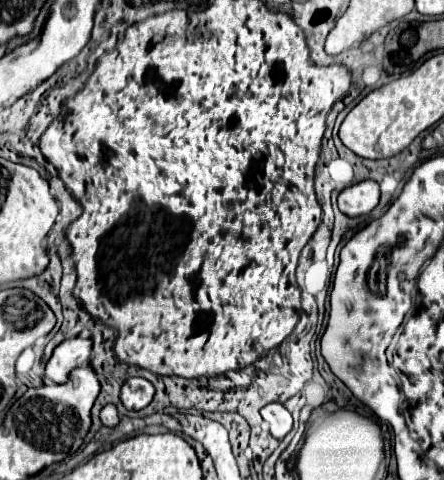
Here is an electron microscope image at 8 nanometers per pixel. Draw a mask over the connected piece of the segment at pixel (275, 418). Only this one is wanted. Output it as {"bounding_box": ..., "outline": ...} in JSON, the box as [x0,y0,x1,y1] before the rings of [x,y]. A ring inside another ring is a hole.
{"bounding_box":[261,403,293,439],"outline":[[[269,403],[261,409],[261,417],[269,423],[269,431],[275,439],[283,439],[289,431],[291,431],[291,425],[293,425],[293,419],[291,419],[291,413],[281,405],[281,403]]]}

